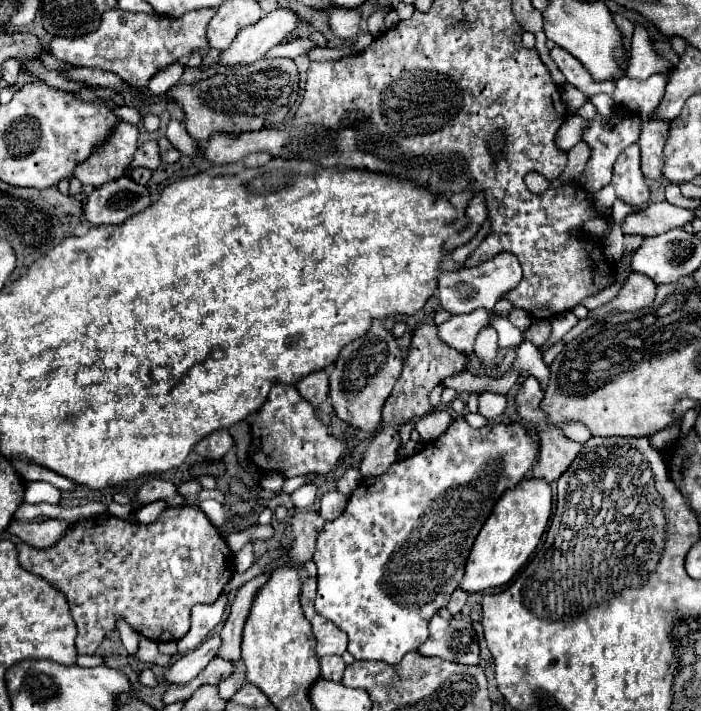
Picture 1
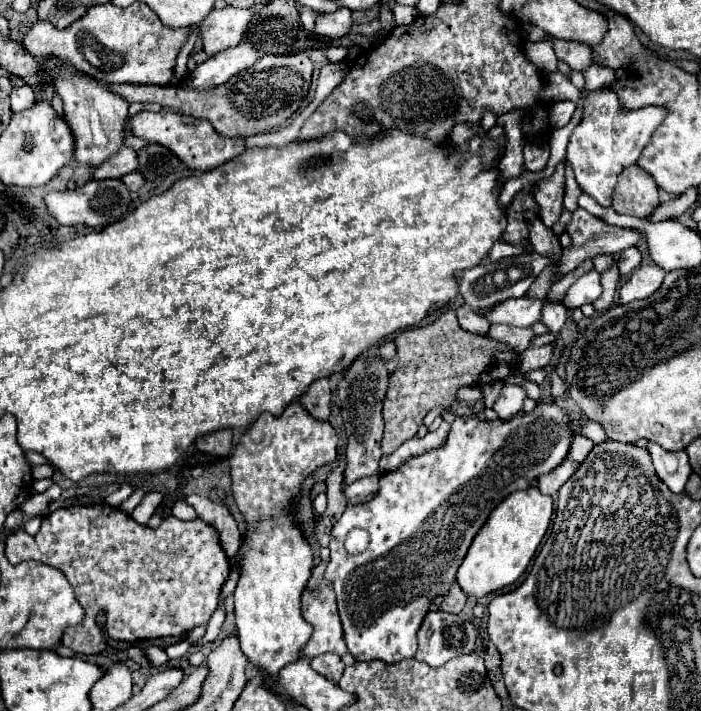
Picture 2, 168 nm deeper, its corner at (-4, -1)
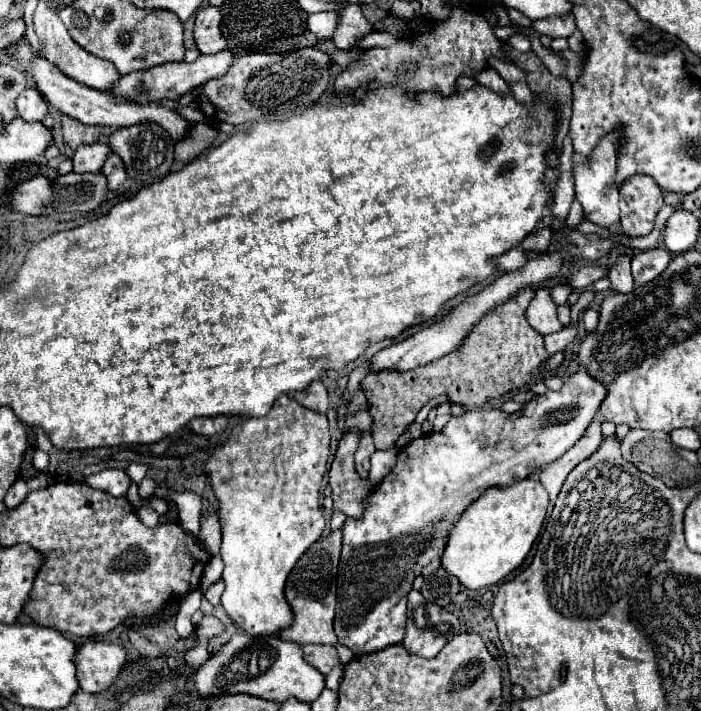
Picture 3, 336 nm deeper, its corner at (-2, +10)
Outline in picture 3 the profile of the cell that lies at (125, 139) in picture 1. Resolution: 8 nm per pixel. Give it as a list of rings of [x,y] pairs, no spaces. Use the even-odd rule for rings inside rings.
[[[40,1],[38,7],[36,7],[36,11],[34,11],[34,31],[36,31],[36,35],[38,35],[38,39],[40,39],[40,45],[42,45],[40,53],[42,53],[50,63],[54,63],[64,75],[72,77],[74,81],[84,83],[84,85],[88,85],[88,87],[92,87],[92,89],[98,89],[98,91],[110,91],[110,87],[112,87],[112,85],[116,83],[116,79],[120,77],[120,73],[114,69],[112,63],[104,61],[104,59],[96,59],[94,55],[86,53],[80,45],[76,45],[76,43],[72,41],[68,29],[66,29],[66,25],[60,21],[58,11],[52,9],[52,7],[50,7],[48,3],[44,3],[44,1]]]

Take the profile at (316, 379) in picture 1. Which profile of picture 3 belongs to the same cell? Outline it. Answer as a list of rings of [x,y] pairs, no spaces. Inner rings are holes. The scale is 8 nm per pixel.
[[[312,381],[306,389],[294,391],[292,397],[300,405],[304,405],[304,407],[316,411],[316,413],[326,413],[328,411],[328,393],[326,393],[326,387],[322,385],[322,381]]]

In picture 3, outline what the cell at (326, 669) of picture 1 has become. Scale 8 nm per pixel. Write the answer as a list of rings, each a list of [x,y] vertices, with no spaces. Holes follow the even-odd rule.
[[[302,645],[302,651],[306,663],[310,663],[322,675],[328,675],[340,663],[338,653],[332,645]]]

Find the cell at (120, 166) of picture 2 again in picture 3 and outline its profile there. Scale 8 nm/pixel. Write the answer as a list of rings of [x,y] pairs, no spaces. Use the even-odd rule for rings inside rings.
[[[92,143],[92,145],[82,145],[74,151],[72,165],[76,173],[98,173],[110,147],[102,143]]]

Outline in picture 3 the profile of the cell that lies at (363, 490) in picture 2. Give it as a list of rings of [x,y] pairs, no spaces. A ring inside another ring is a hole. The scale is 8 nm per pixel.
[[[396,447],[388,449],[388,451],[374,451],[374,455],[370,459],[372,461],[370,475],[368,475],[370,483],[378,485],[392,471],[392,467],[396,465],[396,457],[398,457],[398,449]]]

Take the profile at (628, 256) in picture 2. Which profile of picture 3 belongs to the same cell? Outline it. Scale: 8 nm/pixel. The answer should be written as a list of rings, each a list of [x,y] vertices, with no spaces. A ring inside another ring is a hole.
[[[624,255],[620,257],[610,273],[608,273],[608,279],[612,281],[612,289],[614,291],[620,291],[620,293],[630,293],[634,289],[634,281],[632,281],[632,273],[630,273],[630,259]]]

